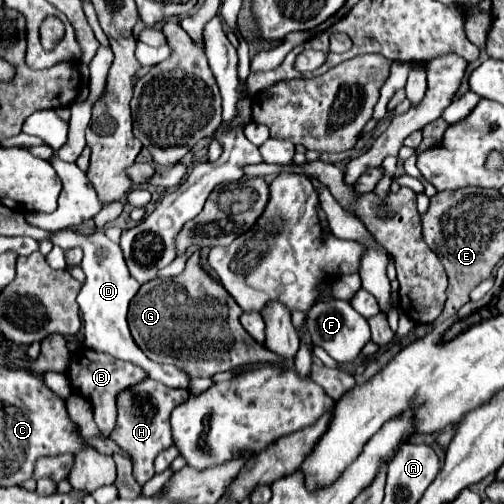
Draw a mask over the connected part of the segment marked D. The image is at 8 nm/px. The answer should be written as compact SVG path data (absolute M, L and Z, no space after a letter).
M73 229L56 231L49 233L49 241L53 245L59 245L61 249L69 249L69 247L81 247L85 257L83 257L83 271L87 275L87 281L81 287L81 293L77 297L77 303L81 307L81 315L83 315L83 345L89 351L101 351L107 355L113 355L121 361L129 361L129 363L137 363L139 367L145 367L145 371L149 371L149 377L153 377L155 381L161 381L165 385L173 385L173 387L187 387L189 385L189 375L185 375L181 369L177 371L177 367L173 365L157 365L151 359L147 359L143 355L141 349L137 349L137 343L133 343L129 325L127 325L127 307L129 301L133 299L133 295L139 289L139 283L129 275L129 269L125 265L121 247L117 243L113 243L111 239L105 237L103 231L95 231L91 235L81 235Z

